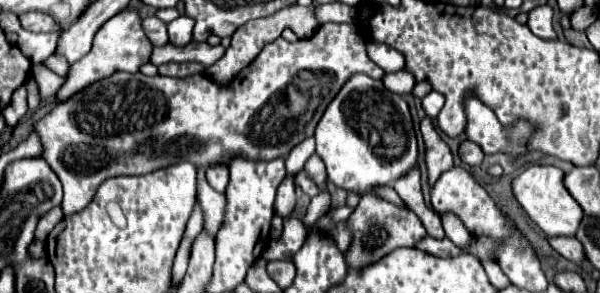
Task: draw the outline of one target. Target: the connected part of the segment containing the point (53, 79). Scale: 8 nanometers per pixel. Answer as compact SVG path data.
M43 63L33 65L33 77L35 77L37 85L39 85L41 99L45 99L45 97L49 97L49 95L55 95L57 89L59 89L59 87L63 85L63 81L65 81L65 79L59 79L59 77L57 77L47 65L43 65Z

